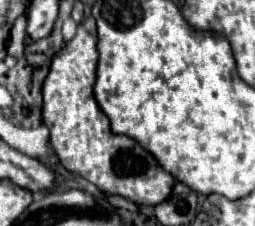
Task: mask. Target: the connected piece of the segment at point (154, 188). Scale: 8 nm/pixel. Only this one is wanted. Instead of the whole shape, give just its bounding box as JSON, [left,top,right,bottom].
[42,17,176,205]

